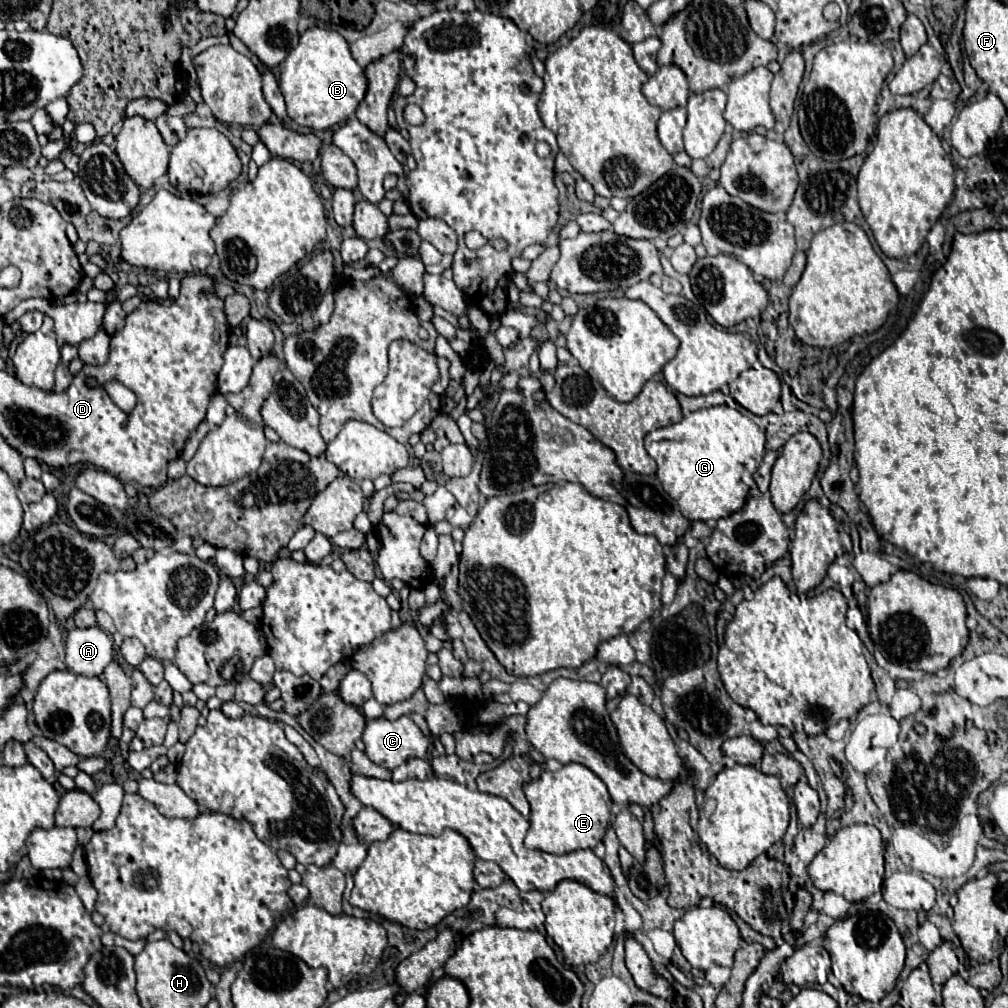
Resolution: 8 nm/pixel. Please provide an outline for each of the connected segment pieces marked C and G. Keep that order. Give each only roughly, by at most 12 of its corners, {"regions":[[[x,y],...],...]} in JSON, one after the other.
{"regions":[[[410,716],[368,720],[368,758],[396,768],[426,758],[430,740]],[[722,404],[646,436],[690,522],[746,504],[764,432]]]}

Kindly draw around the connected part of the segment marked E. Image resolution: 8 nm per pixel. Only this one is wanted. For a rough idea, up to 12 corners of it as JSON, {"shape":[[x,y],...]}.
{"shape":[[584,764],[524,786],[528,848],[594,848],[610,824],[606,784]]}

